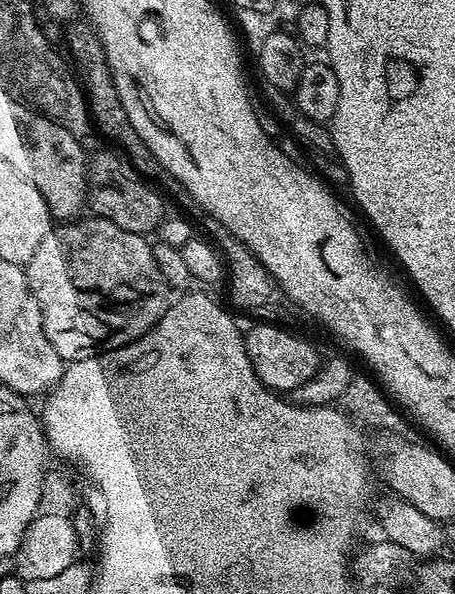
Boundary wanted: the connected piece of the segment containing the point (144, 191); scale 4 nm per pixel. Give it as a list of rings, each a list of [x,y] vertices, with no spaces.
[[[92,153],[86,163],[86,201],[89,208],[91,206],[90,213],[94,217],[117,224],[117,228],[125,228],[125,232],[151,236],[164,222],[162,198],[164,195],[154,188],[156,189],[147,178],[131,166],[126,157]]]

